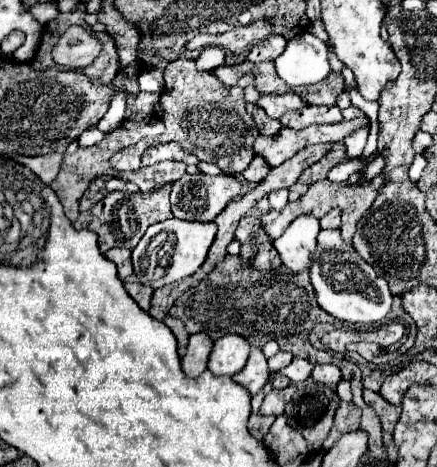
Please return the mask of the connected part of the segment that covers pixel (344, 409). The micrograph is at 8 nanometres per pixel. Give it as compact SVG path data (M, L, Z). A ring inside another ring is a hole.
M340 402L338 404L338 410L336 410L336 416L334 416L334 426L328 434L328 438L324 440L324 450L330 450L332 444L346 432L354 432L358 430L358 424L360 424L360 414L362 410L352 404L352 402Z

